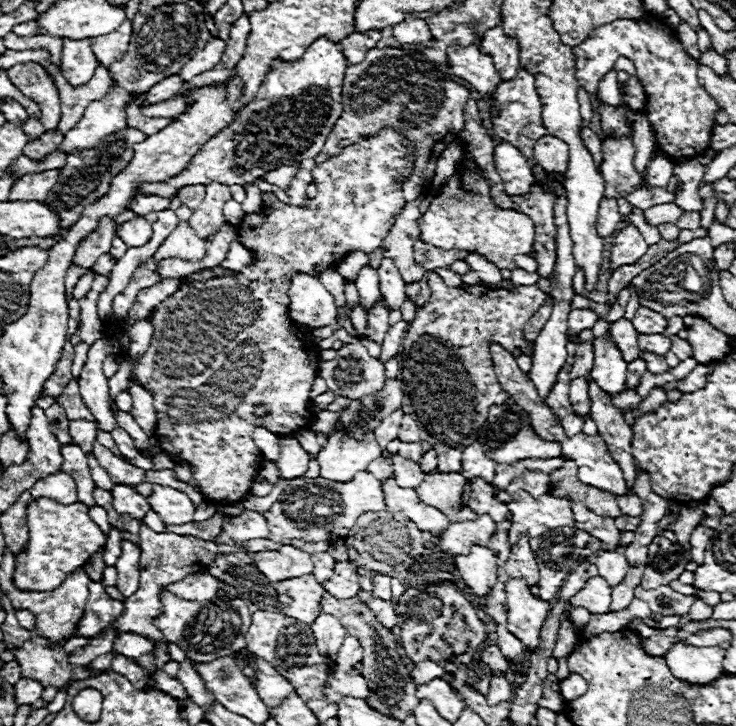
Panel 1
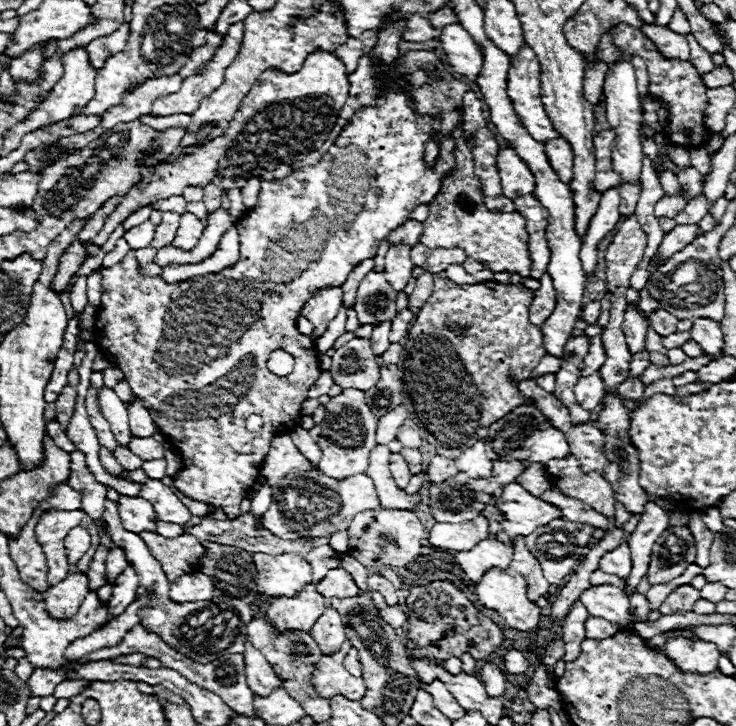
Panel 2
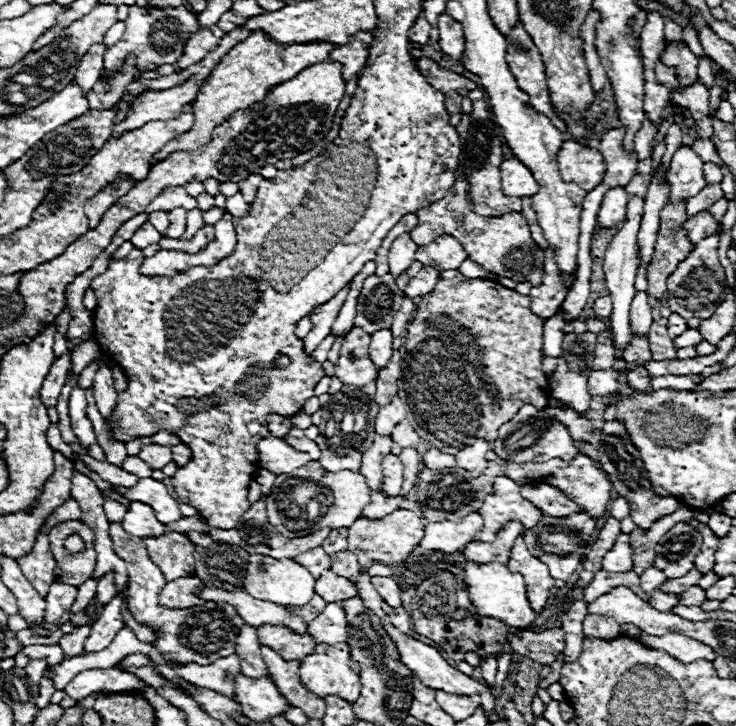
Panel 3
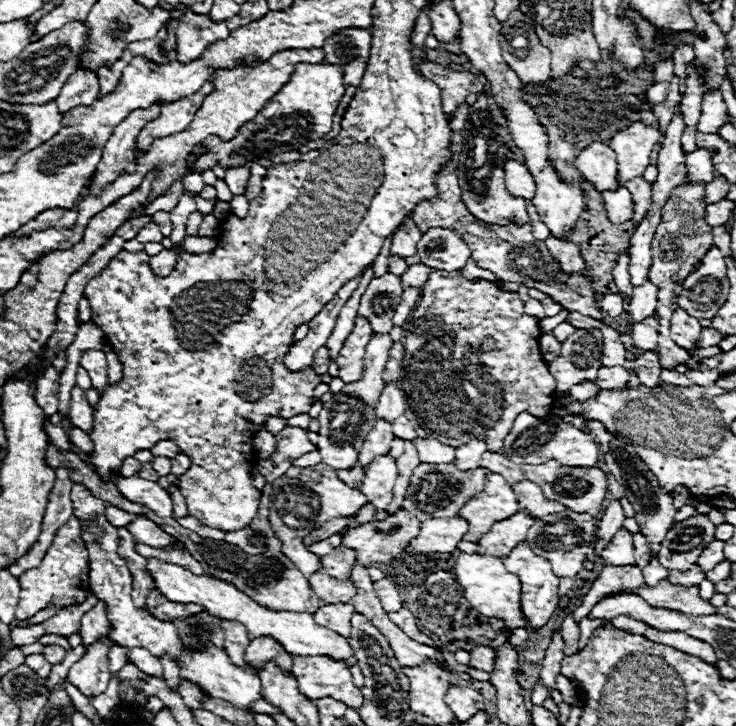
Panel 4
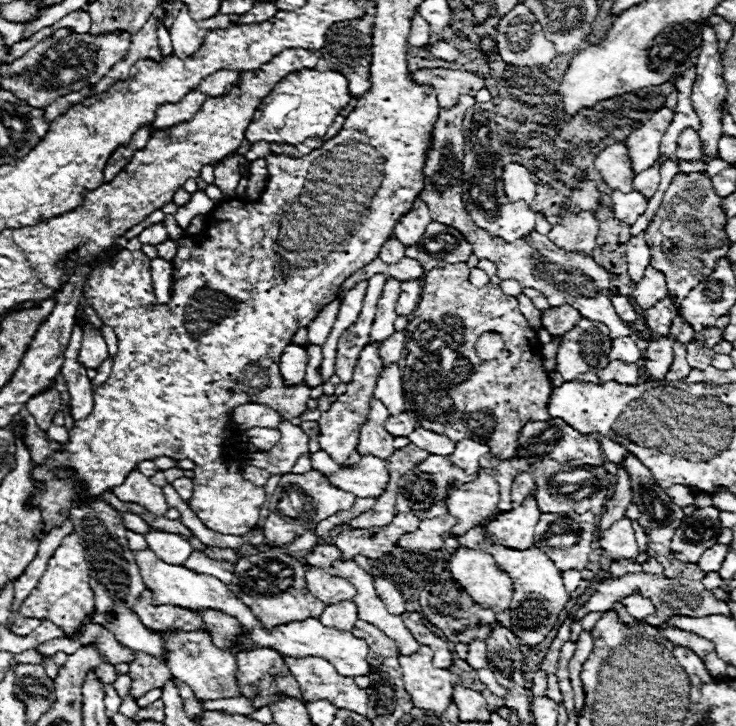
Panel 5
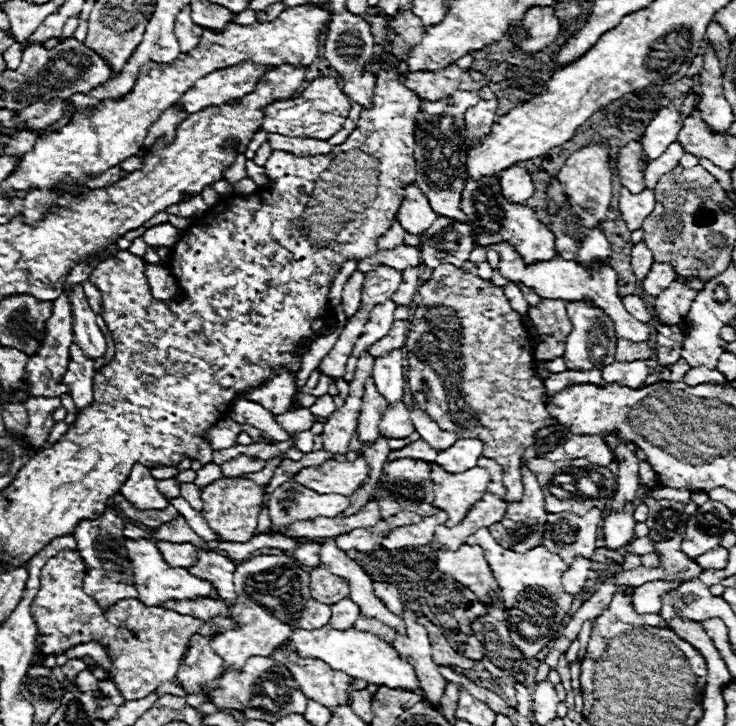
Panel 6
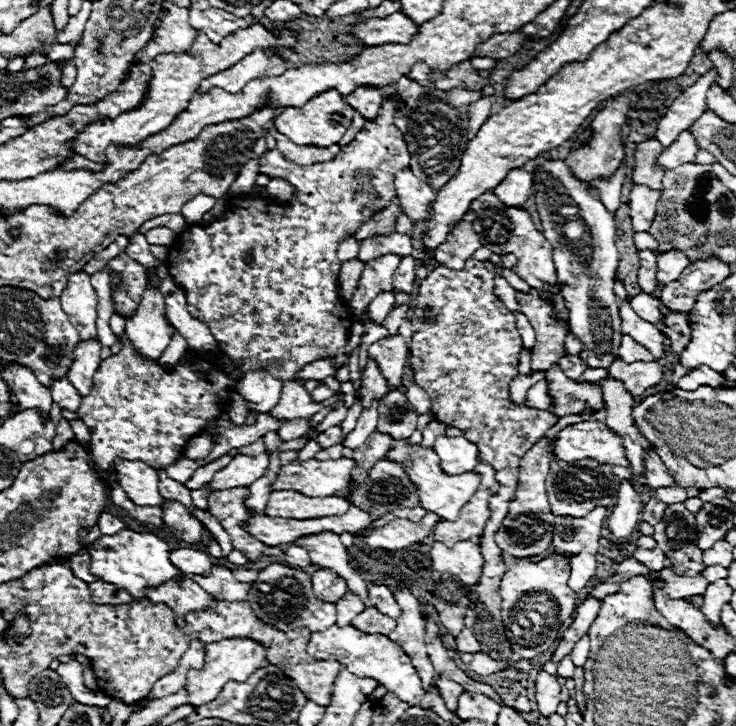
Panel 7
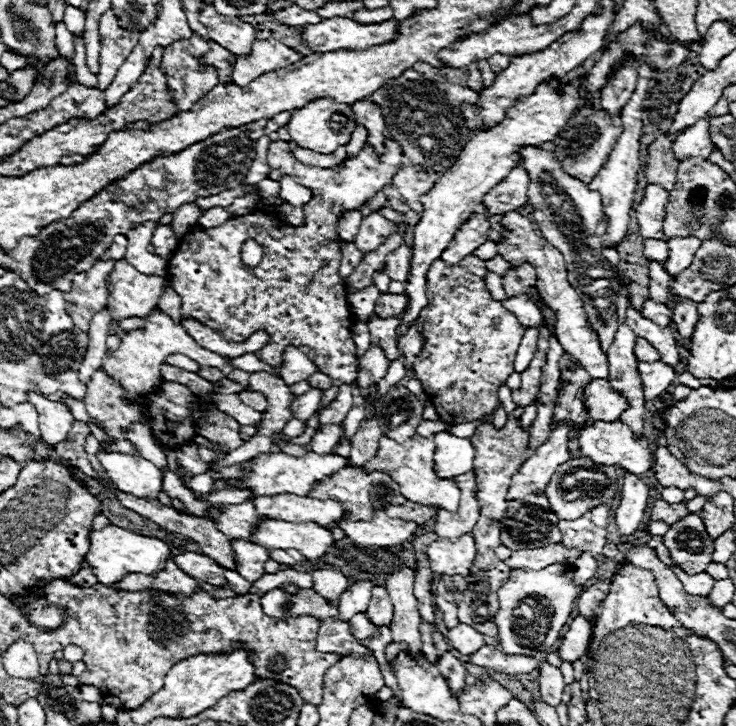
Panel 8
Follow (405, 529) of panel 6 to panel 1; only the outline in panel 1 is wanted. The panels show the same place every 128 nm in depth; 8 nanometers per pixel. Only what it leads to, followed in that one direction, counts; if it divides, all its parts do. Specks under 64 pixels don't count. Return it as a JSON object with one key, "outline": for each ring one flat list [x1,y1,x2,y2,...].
{"outline":[[482,514,476,520,468,520,468,522,452,522,448,526,448,530,442,534,440,538,440,548,452,556,468,556,472,546,486,546,490,536,496,532,496,522]]}

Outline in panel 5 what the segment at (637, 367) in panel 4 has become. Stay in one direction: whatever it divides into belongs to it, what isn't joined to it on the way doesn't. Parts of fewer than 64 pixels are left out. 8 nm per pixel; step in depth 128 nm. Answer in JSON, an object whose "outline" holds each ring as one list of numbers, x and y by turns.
{"outline":[[672,336,660,338,660,340,652,340,648,344,648,348,644,350,644,372,648,374,650,380,664,380,664,374,668,372,670,364,672,364]]}

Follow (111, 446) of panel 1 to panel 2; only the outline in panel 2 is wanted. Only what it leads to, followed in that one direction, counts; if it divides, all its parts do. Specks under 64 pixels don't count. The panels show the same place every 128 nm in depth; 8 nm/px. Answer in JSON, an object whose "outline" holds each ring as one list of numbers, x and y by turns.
{"outline":[[116,448,113,452,114,458,126,468,126,470,138,470,138,468,142,468,142,464,144,464,144,460,140,458,140,456,136,456,136,454,132,454,128,448]]}

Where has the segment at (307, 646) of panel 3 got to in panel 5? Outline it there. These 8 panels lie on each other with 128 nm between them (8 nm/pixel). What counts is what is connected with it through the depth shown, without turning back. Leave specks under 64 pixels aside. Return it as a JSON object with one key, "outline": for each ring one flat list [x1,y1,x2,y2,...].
{"outline":[[272,648,244,650,236,656,236,664,238,664,238,686,240,686,242,694,254,702,256,708,262,708,262,706,268,706,270,702,276,702,280,692,294,696,294,698,302,698,300,688,294,680,294,676,290,674,290,670,286,668,280,652,274,652]]}

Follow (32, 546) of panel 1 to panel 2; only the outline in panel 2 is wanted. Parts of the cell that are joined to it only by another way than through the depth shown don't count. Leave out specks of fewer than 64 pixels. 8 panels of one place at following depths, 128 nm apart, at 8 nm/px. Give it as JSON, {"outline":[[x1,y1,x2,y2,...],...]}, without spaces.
{"outline":[[46,510,46,512,40,516,38,524,36,524,36,540,38,540,38,544,42,546,44,556,46,556,46,566,48,566,48,578,46,578,46,580,48,580,50,586,62,582,62,580,68,576,68,566,70,566,70,562,68,562,68,556,66,556,64,538,66,538,68,532,70,532,72,528,76,528,76,526,86,528,88,534,92,536,92,546,90,546,90,550,76,562,76,568,78,568,80,572,86,572,88,566,90,566,90,560,92,560,92,556,94,556,94,552,96,552,96,548,98,548,98,544,100,544,100,534,98,534,96,522,90,520,90,516,86,516,86,512,82,512,82,510,72,510,72,512,66,512,66,510]]}

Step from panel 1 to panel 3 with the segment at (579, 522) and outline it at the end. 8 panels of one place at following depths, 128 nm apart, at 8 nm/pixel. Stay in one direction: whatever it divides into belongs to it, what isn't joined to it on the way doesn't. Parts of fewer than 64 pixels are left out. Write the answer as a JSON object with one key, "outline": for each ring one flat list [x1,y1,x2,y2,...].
{"outline":[[544,482,521,486,520,492,536,508,540,508,544,516,564,518,574,512,578,512,578,514,582,512,582,508,578,508,578,504,574,504,570,498,566,498,558,488]]}

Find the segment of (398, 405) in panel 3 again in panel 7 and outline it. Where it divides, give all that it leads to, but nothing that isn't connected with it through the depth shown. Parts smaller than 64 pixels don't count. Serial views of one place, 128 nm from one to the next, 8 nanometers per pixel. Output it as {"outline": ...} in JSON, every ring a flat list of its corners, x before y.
{"outline":[[400,334,382,338,376,344,372,344,372,348,368,348,368,354,378,364,390,390,396,390,402,382,402,370,410,354,406,340]]}

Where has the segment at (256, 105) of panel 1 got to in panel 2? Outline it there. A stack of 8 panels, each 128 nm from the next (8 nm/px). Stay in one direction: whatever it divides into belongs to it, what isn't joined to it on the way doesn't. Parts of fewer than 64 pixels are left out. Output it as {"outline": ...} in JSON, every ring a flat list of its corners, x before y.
{"outline":[[310,52,306,56,302,70,294,74,286,72,264,72,258,78,258,84,250,90,242,108,230,122,230,126,216,136,212,142,198,148,190,156,182,156,176,162,160,164,142,176,142,180,130,188,116,210,106,218,102,232,92,240,94,244,104,244,114,228,124,222,140,206,152,204,162,198,180,196,186,186,218,184,222,190,242,188,244,180,252,178,256,168,276,170,278,164,300,162,310,152,318,150,328,138,330,130,336,124,338,112,348,100,348,74,344,62,332,52]]}

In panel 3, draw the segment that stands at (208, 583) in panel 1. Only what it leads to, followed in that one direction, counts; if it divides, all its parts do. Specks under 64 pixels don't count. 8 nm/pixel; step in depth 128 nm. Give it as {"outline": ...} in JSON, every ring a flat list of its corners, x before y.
{"outline":[[186,576,172,580,160,592,160,604,168,608,190,608,204,604,202,598,196,596,196,590,202,590,204,582,198,576]]}

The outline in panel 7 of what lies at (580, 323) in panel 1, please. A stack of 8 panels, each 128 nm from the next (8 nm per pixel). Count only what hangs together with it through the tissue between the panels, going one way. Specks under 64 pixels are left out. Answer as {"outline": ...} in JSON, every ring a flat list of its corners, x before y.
{"outline":[[640,292,634,298,630,298,630,306,634,308,634,312,638,312,638,316,642,316,642,320,650,320,652,324,660,322,660,318,662,318,662,312,658,308,660,300,652,298,646,292]]}

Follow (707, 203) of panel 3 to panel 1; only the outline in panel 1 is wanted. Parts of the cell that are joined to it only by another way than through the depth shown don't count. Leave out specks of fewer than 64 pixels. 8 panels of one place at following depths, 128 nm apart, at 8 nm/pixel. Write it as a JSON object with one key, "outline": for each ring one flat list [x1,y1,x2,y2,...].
{"outline":[[686,212,682,218,676,222,680,230,696,230,700,228,700,212]]}

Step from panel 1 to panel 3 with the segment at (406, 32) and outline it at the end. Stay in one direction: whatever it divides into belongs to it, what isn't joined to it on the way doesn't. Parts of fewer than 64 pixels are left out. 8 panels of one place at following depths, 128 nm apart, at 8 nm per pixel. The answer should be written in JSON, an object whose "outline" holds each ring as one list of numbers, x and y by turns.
{"outline":[[420,14,418,20,414,22,414,26,410,28,408,40,410,40,410,42,418,42,418,44,426,44,428,38,430,38,430,24,428,24,428,20]]}

